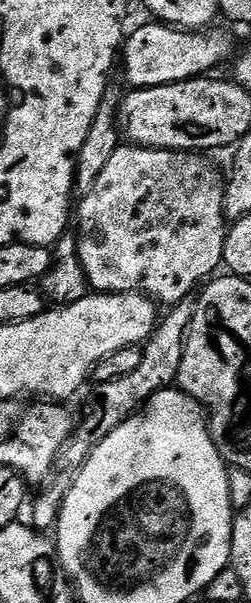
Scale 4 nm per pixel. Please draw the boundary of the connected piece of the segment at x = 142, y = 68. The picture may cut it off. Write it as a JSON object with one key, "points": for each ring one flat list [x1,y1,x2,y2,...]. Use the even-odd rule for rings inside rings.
{"points":[[151,22,127,33,122,44,122,64,128,88,153,88,163,84,177,84,183,80,203,77,211,68,233,59,232,36,223,32,220,26,211,30,185,30,170,24]]}

